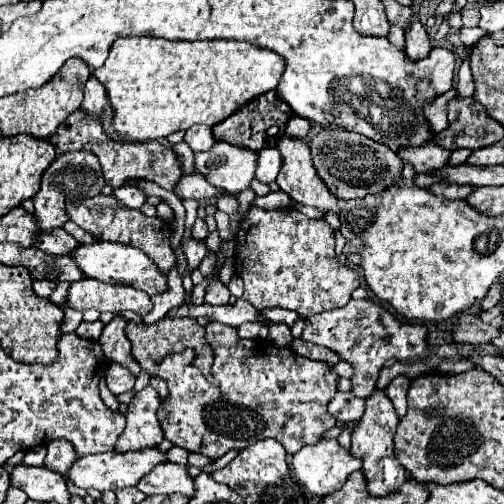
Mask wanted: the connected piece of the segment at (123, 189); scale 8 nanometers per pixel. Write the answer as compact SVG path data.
M120 186L112 192L112 196L118 202L122 202L122 206L128 206L128 208L140 208L146 200L146 194L136 186Z

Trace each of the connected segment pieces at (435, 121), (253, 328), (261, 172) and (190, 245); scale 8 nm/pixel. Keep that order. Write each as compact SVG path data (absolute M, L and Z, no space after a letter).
M448 90L446 94L434 98L430 104L424 106L424 114L426 114L426 122L430 126L432 132L440 132L448 126L448 118L446 118L446 104L450 98L456 96L456 90Z
M248 322L248 324L242 324L238 326L238 336L240 338L266 338L268 336L268 326L264 324L258 324L258 322Z
M276 148L260 150L258 152L258 166L256 166L254 178L264 182L264 184L274 182L278 172L280 172L280 164L282 164L282 158L280 158L280 152Z
M188 240L184 244L184 254L188 258L188 270L194 270L202 262L202 258L206 256L206 244L200 240Z

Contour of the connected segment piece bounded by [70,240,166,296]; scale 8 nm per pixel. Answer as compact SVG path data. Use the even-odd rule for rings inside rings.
M94 242L94 244L80 244L74 254L70 254L76 266L82 270L84 276L96 278L110 284L126 284L134 286L138 290L144 290L146 294L154 296L166 290L166 276L154 266L154 262L138 248L128 244L114 244L114 242Z

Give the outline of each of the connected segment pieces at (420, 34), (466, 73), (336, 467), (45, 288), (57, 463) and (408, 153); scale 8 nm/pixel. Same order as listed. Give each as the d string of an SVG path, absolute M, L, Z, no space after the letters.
M414 16L410 30L406 30L406 56L418 60L418 58L426 58L426 54L430 54L430 40L418 16Z
M468 58L458 68L456 90L458 90L458 96L472 96L474 94L474 82L472 82L472 72L470 72L470 60Z
M324 440L312 446L304 446L290 458L290 470L294 478L304 486L304 490L316 496L326 496L338 490L354 470L360 470L360 466L360 460L354 458L348 450L344 450L336 440Z
M34 280L34 292L42 298L48 298L54 290L56 290L56 282L50 282L50 280Z
M54 440L48 444L48 454L46 454L46 460L44 460L44 466L54 470L54 472L60 472L60 474L66 474L70 464L76 460L76 452L72 448L70 442L66 440Z
M426 144L426 146L406 146L398 150L398 156L404 162L410 162L416 172L430 172L446 166L450 150L444 150L436 144Z

